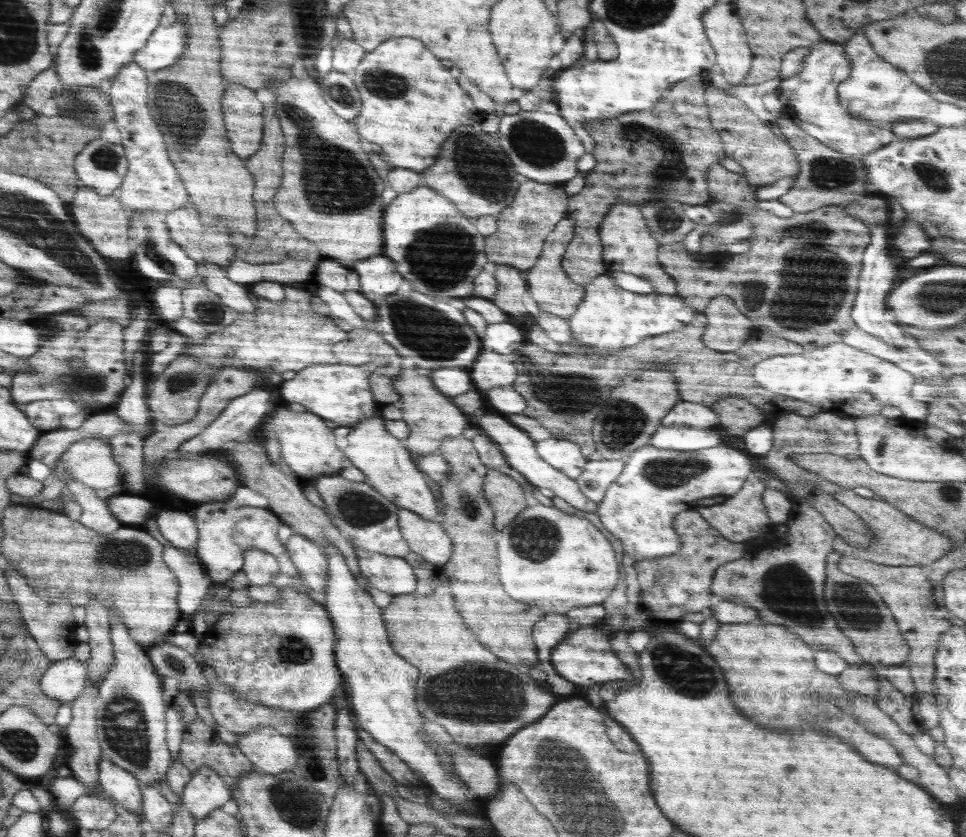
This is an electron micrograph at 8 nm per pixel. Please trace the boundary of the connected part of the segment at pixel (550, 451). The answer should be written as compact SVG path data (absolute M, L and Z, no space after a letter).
M563 438L535 441L536 453L550 466L575 479L580 476L588 460L581 454L579 444Z

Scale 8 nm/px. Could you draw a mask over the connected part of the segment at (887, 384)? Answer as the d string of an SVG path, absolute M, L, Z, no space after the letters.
M840 342L798 356L774 356L761 360L754 365L753 375L760 387L768 388L772 393L802 400L819 406L821 412L843 417L874 416L886 406L894 406L906 419L916 421L926 420L929 413L930 404L910 398L910 386L914 385L916 378L909 372Z

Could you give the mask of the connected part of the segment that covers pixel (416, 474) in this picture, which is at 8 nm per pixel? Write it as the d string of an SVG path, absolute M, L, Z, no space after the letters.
M376 408L376 414L371 414L364 420L359 420L351 426L351 431L346 436L348 445L344 448L344 456L348 463L356 466L365 474L364 482L377 490L382 496L391 500L396 506L415 512L426 520L439 522L442 514L437 504L436 496L428 484L427 476L420 472L409 450L404 450L395 436L385 431L385 420L382 420L380 408Z

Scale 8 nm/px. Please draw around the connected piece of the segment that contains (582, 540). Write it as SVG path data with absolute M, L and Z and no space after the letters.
M533 501L500 531L498 562L498 580L510 598L558 614L566 614L578 606L602 604L619 579L618 562L610 541L587 518Z

